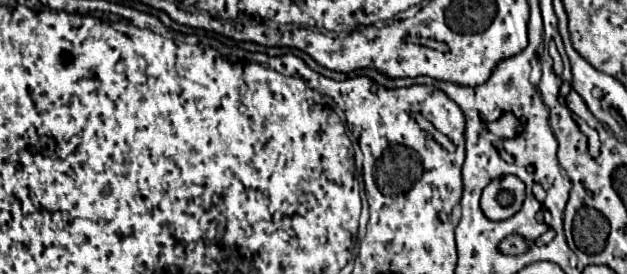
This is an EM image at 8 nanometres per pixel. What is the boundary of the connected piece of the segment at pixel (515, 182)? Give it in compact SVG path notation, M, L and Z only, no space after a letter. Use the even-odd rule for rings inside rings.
M504 175L486 185L480 207L492 221L502 221L520 211L524 201L524 183L514 175Z

